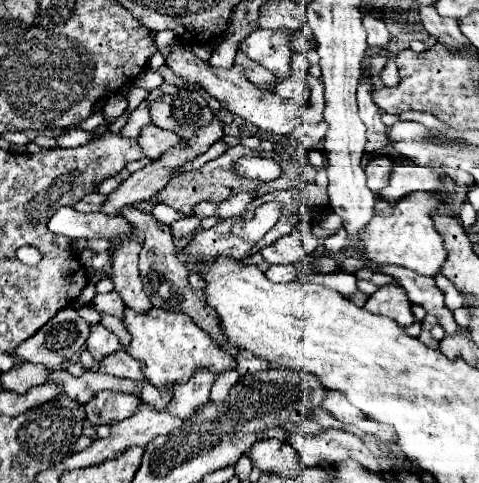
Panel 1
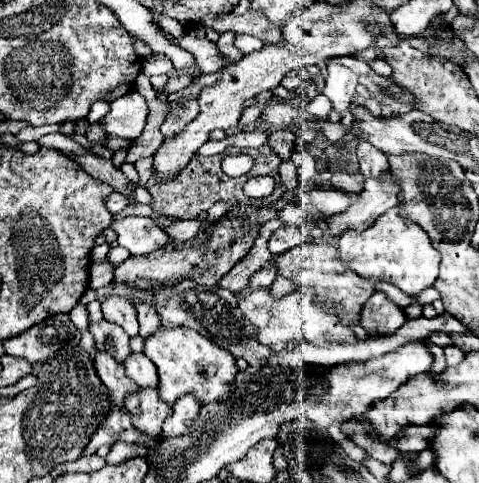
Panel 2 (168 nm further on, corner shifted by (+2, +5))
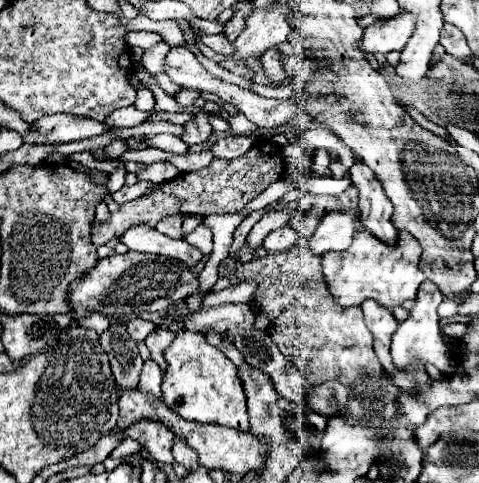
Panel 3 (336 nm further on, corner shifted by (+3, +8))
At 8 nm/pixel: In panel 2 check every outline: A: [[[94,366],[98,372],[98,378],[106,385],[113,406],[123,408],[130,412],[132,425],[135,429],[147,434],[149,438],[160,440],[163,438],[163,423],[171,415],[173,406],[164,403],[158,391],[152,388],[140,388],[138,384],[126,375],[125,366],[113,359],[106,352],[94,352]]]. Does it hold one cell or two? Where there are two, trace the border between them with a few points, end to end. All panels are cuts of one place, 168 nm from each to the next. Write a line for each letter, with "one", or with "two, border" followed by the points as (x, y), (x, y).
A: two, border (141, 390), (135, 390), (125, 398), (124, 408)

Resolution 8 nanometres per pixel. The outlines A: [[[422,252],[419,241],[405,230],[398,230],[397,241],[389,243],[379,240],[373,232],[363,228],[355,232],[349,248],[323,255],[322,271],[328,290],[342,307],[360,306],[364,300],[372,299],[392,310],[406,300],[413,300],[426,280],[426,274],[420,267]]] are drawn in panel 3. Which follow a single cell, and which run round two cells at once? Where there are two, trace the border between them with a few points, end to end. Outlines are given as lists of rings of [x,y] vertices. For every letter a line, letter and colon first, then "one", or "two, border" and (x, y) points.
A: one

